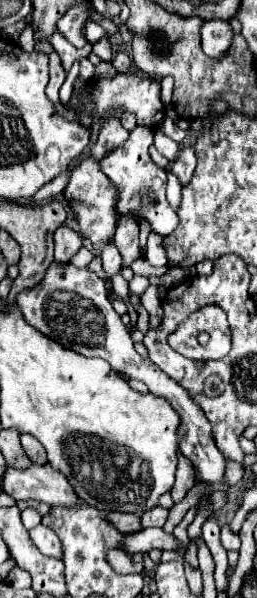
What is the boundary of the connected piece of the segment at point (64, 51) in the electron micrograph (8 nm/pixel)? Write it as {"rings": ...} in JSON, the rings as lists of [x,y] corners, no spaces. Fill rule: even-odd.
{"rings":[[[55,32],[53,36],[51,36],[51,44],[53,44],[53,48],[55,48],[55,52],[59,54],[59,58],[61,58],[61,64],[63,64],[63,68],[65,68],[65,72],[69,72],[71,70],[71,66],[73,66],[73,62],[75,60],[81,60],[81,58],[87,58],[89,54],[91,54],[91,44],[85,44],[81,50],[77,50],[77,48],[73,48],[59,32]]]}

